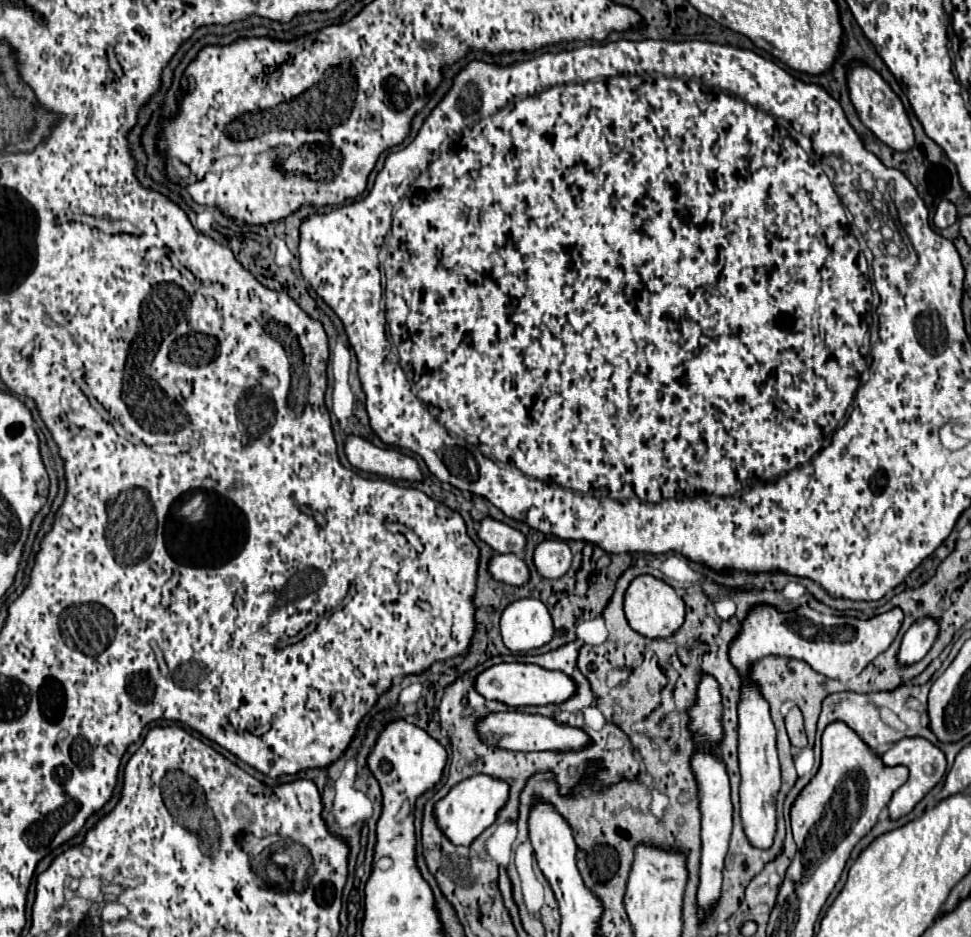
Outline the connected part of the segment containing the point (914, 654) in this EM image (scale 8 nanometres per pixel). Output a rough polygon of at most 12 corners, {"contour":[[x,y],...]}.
{"contour":[[931,619],[911,625],[901,641],[897,663],[919,663],[939,627]]}

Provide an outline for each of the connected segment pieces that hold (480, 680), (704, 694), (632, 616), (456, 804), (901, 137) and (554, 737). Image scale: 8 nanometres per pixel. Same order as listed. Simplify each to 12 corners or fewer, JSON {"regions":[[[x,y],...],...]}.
{"regions":[[[499,663],[477,677],[485,699],[511,707],[565,703],[563,671]],[[701,677],[689,715],[695,741],[721,741],[721,695]],[[639,575],[625,593],[629,625],[665,639],[685,621],[671,585]],[[477,773],[435,805],[443,833],[471,845],[509,801],[509,783]],[[853,63],[851,101],[861,123],[895,151],[915,145],[901,99]],[[493,713],[483,741],[509,751],[581,751],[591,737],[545,715]]]}

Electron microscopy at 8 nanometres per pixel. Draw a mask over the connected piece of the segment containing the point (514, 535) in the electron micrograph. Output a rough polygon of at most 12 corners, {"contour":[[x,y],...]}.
{"contour":[[487,517],[479,537],[497,553],[521,555],[527,537]]}

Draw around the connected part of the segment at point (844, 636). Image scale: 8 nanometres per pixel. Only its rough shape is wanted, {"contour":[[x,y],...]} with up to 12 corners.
{"contour":[[809,607],[753,609],[729,647],[847,681],[895,639],[901,609],[869,621]]}

